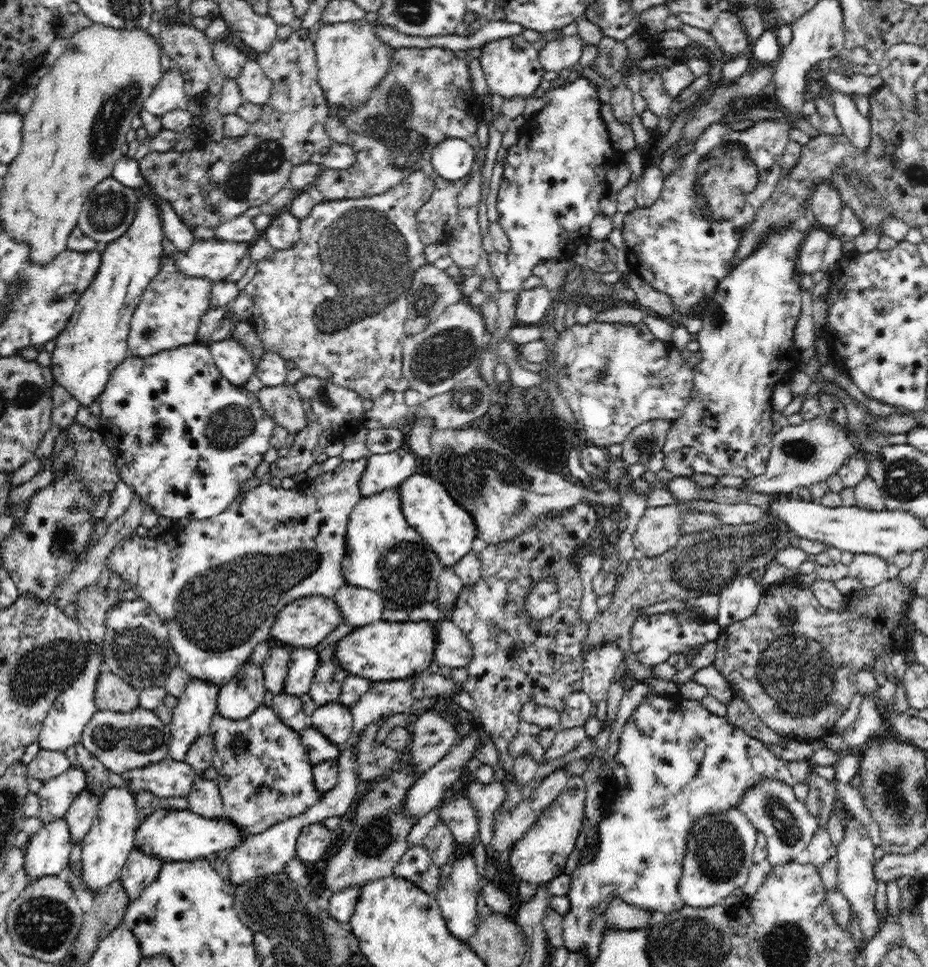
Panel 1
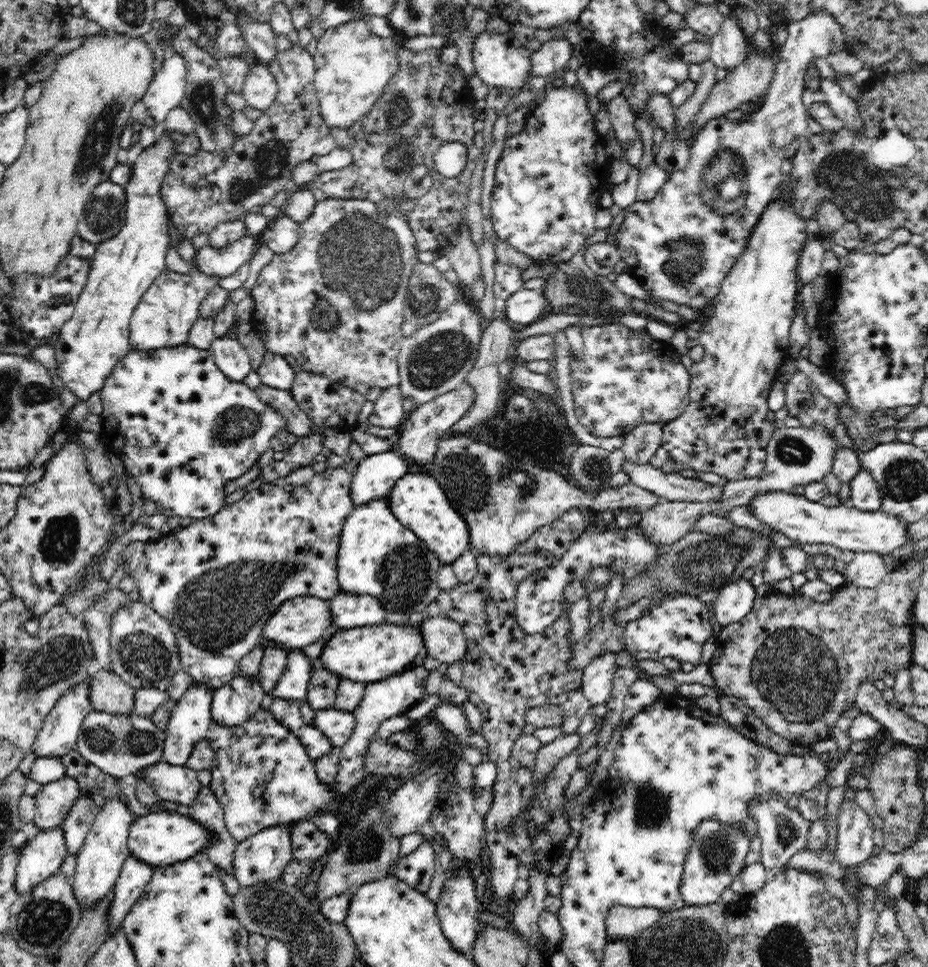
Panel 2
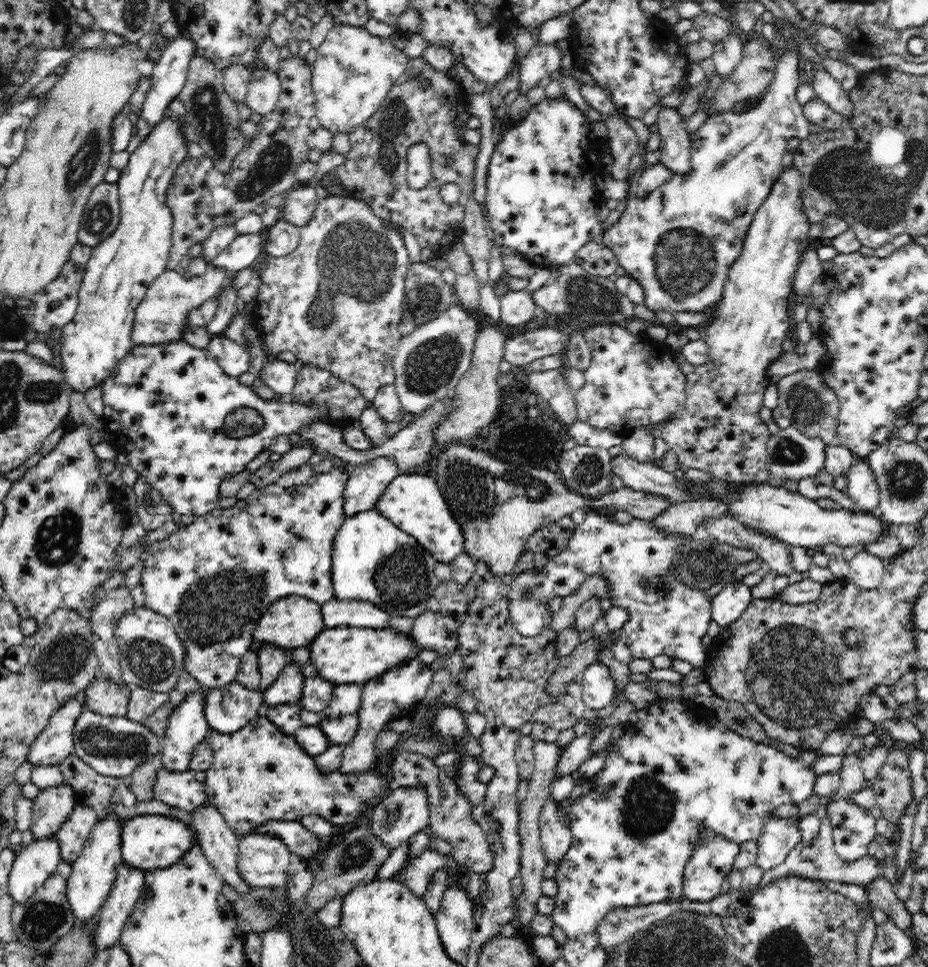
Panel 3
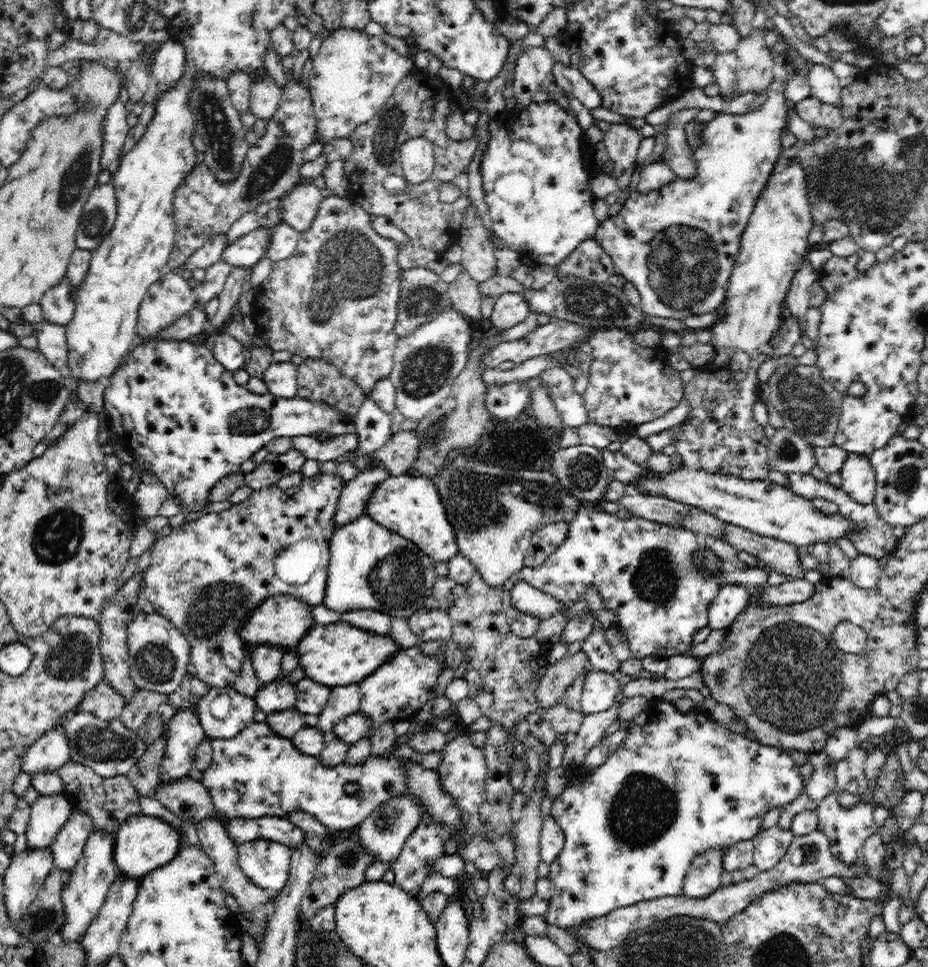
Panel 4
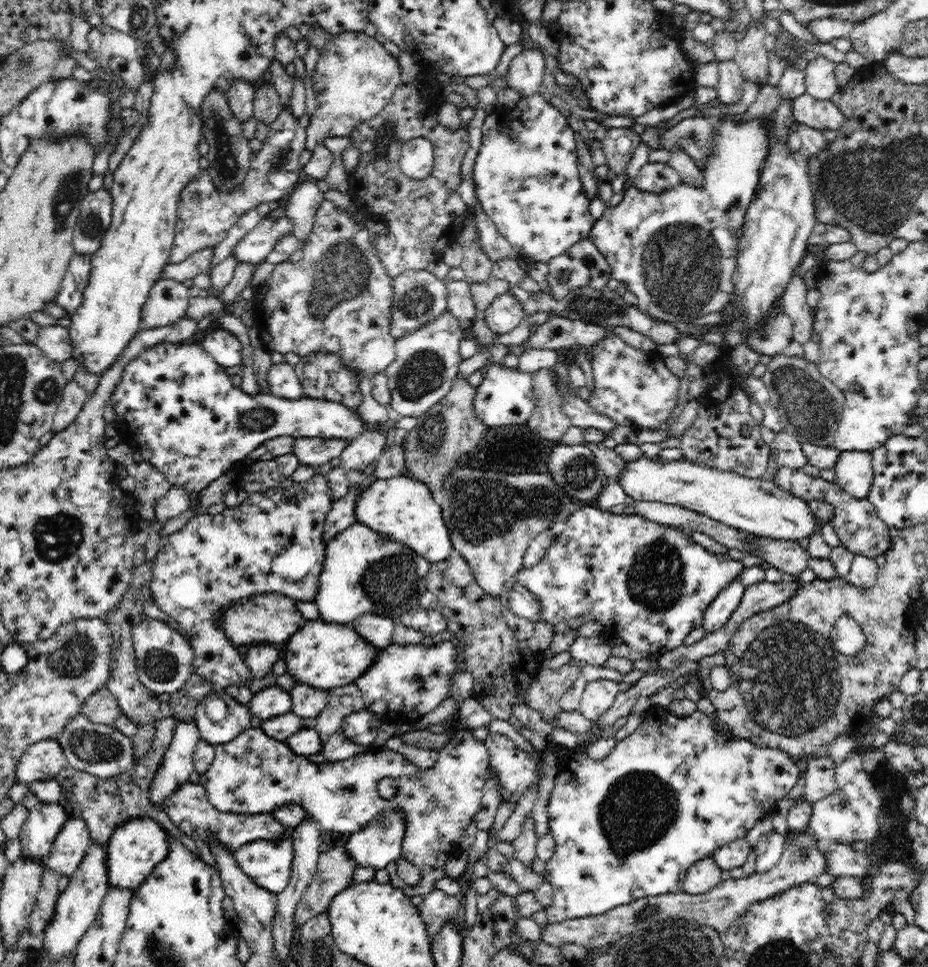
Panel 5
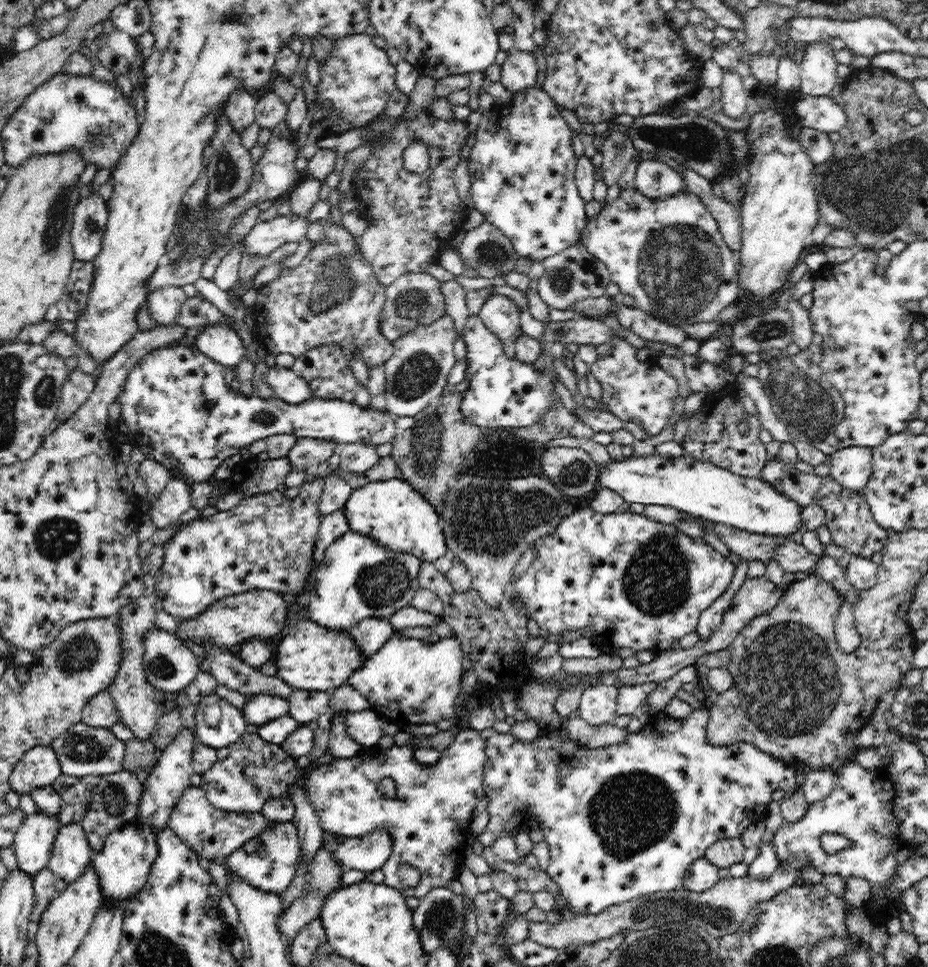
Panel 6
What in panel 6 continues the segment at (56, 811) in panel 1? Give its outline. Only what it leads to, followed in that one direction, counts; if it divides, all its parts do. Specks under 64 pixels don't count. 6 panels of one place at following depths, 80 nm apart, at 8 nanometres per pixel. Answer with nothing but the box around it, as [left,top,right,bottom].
[12,812,60,878]

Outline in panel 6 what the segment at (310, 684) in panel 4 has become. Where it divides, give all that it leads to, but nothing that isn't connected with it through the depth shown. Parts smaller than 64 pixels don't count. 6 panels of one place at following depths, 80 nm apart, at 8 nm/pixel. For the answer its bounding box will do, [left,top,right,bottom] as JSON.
[287,689,331,725]

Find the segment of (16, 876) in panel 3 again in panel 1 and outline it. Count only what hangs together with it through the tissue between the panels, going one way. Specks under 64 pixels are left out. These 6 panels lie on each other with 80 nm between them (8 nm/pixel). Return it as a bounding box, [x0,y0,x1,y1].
[24,819,72,882]

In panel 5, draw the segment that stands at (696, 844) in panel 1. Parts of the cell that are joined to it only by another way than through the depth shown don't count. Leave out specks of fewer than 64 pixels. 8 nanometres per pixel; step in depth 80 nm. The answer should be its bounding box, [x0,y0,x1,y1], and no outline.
[683,855,722,894]

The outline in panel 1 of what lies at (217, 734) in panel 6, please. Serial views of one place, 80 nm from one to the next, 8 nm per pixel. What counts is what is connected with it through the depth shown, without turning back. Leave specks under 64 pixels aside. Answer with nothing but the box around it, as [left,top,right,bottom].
[216,662,266,721]

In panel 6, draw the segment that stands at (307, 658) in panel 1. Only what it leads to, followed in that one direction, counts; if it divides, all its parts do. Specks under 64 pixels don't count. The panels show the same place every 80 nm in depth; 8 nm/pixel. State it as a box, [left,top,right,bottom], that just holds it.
[241,694,288,728]

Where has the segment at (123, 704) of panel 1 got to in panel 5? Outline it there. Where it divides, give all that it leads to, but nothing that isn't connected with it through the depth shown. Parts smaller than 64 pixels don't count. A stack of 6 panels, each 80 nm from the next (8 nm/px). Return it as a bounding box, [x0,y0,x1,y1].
[81,687,121,726]

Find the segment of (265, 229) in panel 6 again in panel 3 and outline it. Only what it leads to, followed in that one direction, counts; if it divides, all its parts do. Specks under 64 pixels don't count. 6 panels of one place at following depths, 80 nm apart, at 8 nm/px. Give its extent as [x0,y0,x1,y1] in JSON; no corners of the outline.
[210,233,265,271]

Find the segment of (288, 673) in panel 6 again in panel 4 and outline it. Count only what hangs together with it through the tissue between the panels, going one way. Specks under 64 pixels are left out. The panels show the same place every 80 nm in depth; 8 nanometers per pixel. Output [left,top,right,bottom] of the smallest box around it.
[290,621,400,688]

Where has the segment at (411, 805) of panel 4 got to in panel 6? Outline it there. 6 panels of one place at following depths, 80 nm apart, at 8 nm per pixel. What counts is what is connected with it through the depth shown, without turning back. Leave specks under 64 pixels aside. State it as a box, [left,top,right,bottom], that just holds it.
[332,831,392,873]

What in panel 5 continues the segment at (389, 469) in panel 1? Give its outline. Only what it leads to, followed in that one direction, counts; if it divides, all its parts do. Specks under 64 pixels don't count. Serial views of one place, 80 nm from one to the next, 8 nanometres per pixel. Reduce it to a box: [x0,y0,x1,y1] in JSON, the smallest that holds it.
[323,480,373,546]

